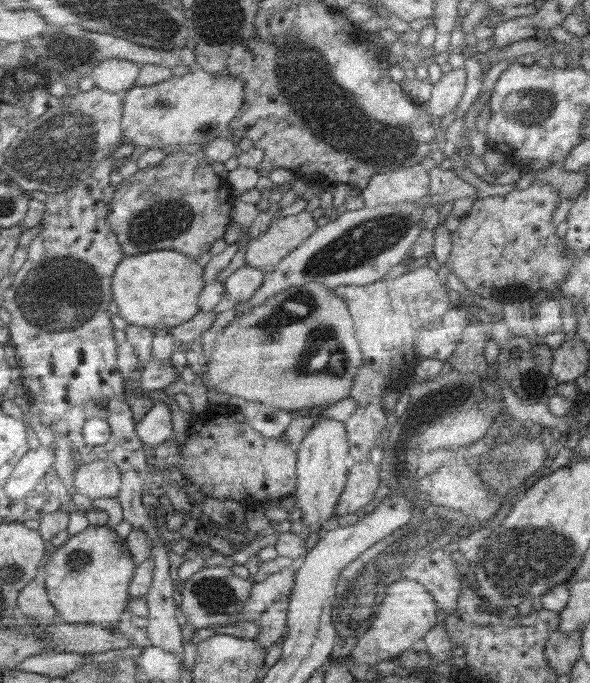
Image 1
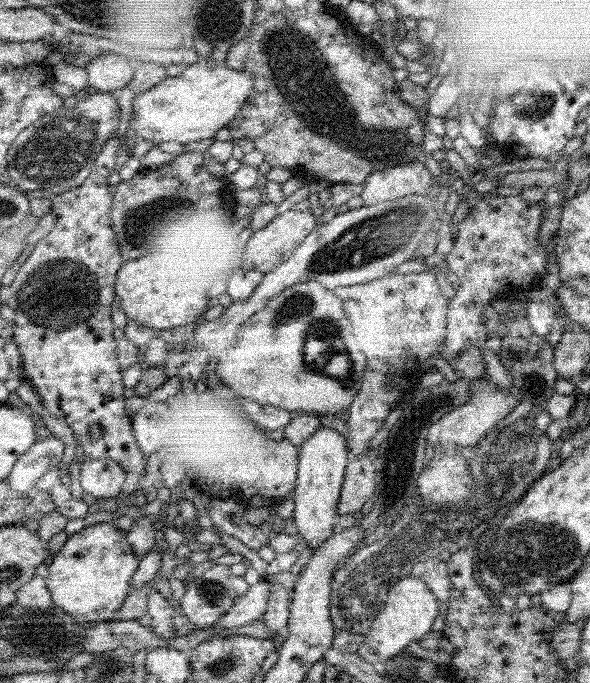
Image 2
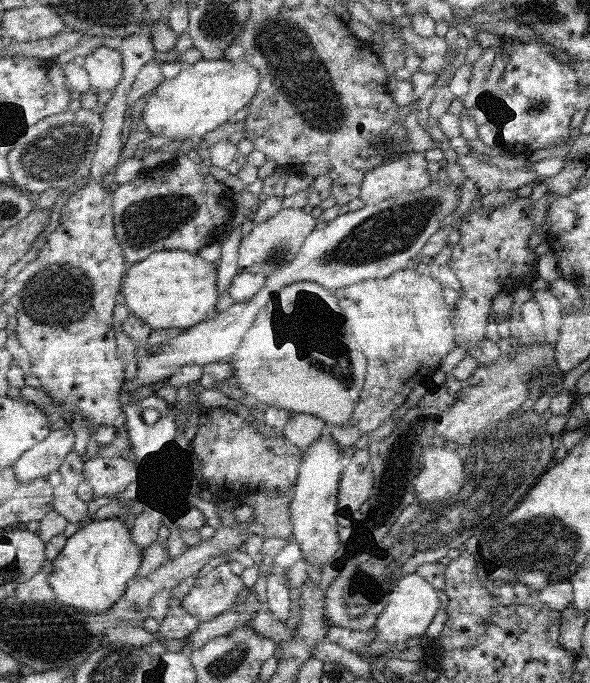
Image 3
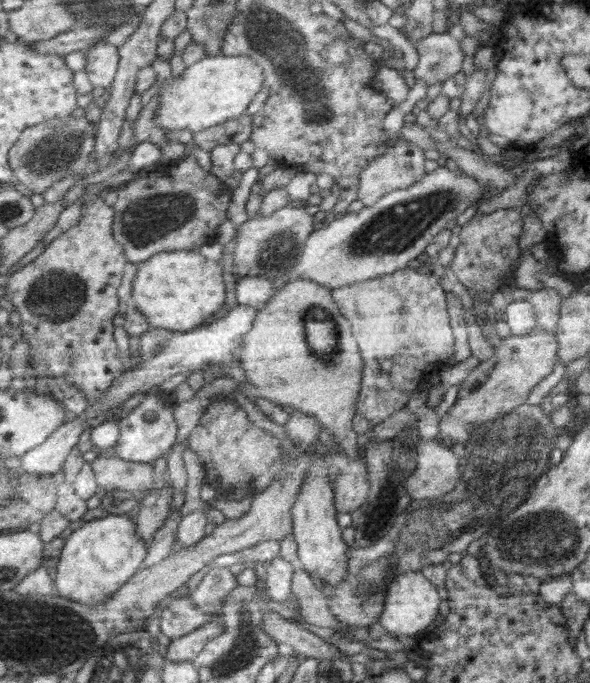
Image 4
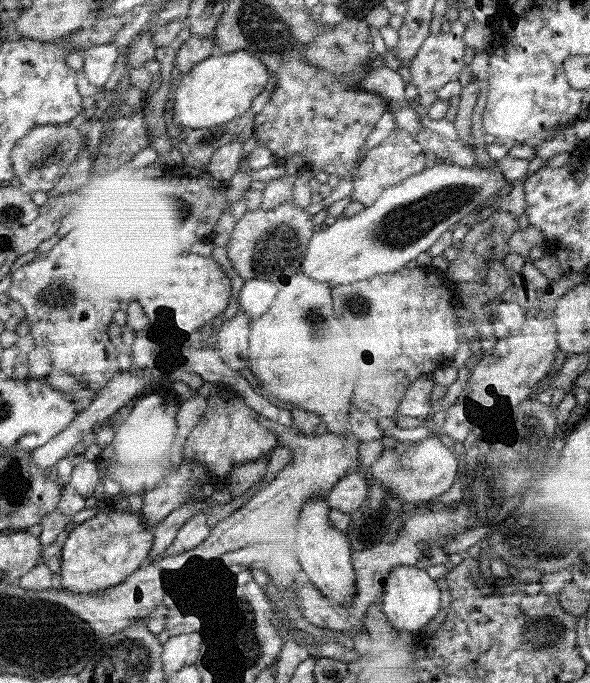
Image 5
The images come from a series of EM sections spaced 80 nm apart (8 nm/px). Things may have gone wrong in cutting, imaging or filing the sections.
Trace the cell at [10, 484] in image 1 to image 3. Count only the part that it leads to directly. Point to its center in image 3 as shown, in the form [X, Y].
[39, 462]

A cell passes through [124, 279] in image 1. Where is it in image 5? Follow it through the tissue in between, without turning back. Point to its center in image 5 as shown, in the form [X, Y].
[183, 293]

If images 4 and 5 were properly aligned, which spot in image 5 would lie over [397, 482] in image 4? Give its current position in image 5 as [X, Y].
[397, 482]

